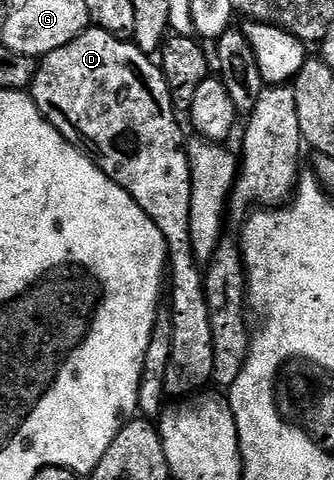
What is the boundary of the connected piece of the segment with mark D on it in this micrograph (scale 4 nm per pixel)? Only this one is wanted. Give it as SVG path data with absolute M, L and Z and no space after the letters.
M89 27L77 39L57 47L39 61L35 82L29 96L41 115L75 148L83 150L111 181L116 181L157 223L167 241L169 253L169 314L173 325L172 355L165 375L166 396L186 399L206 390L213 381L213 327L209 319L209 303L205 273L197 260L191 236L193 212L193 161L183 150L183 133L179 130L177 110L162 68L130 40L114 37L98 27Z

